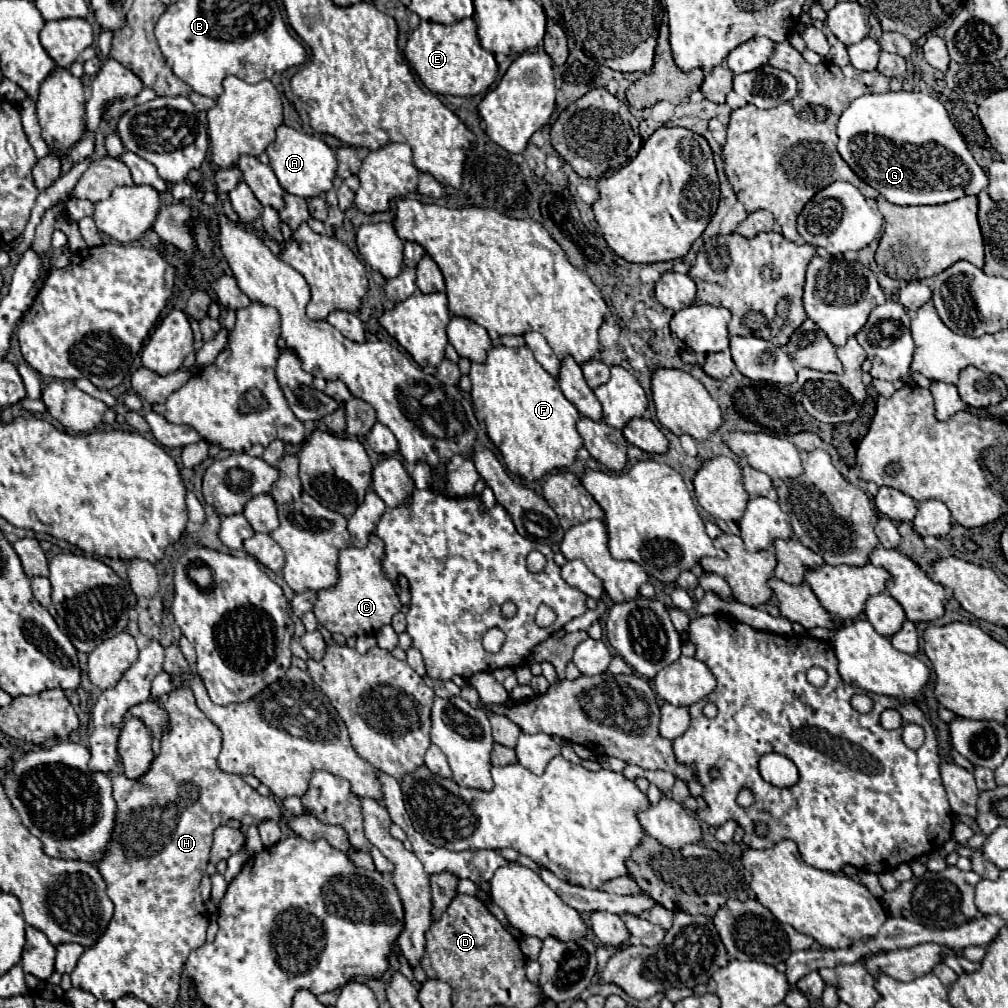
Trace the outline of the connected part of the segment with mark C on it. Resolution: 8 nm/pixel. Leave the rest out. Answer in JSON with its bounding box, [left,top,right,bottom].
[314,535,402,637]

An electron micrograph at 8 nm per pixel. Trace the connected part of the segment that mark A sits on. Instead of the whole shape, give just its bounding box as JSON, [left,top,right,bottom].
[266,125,338,199]

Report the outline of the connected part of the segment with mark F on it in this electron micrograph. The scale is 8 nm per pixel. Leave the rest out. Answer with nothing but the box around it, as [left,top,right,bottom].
[472,345,582,481]

